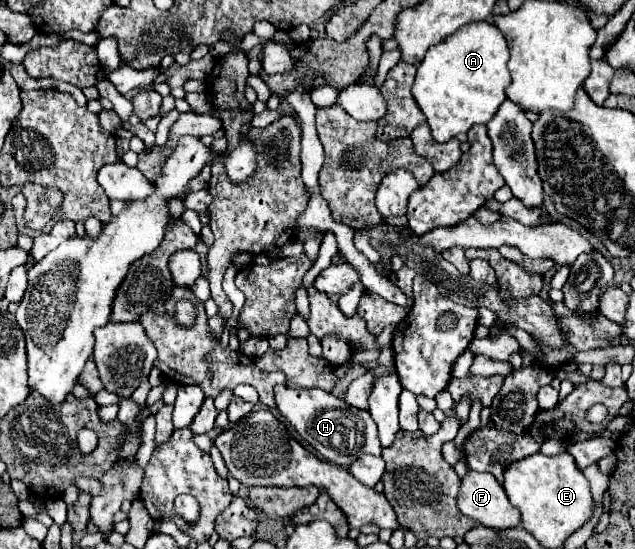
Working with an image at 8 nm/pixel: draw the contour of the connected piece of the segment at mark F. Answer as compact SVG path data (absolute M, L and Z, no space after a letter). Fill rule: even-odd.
M468 472L464 476L462 486L460 486L460 492L458 492L458 508L460 508L460 512L464 516L478 520L486 528L498 528L498 530L502 530L502 528L516 528L516 526L522 524L518 508L514 508L510 504L510 500L506 500L504 488L490 474Z

